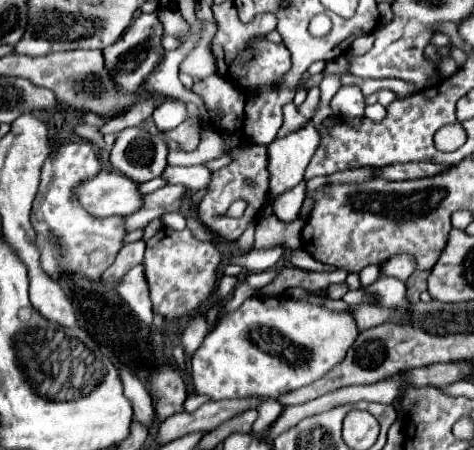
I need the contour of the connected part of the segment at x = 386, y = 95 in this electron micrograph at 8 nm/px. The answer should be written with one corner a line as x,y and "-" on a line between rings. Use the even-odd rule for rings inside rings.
379,90
379,92
375,92
375,94
371,94
371,96
367,96
365,98
365,104
381,104
381,106
389,106
393,100
395,100
397,96
391,92
391,90

